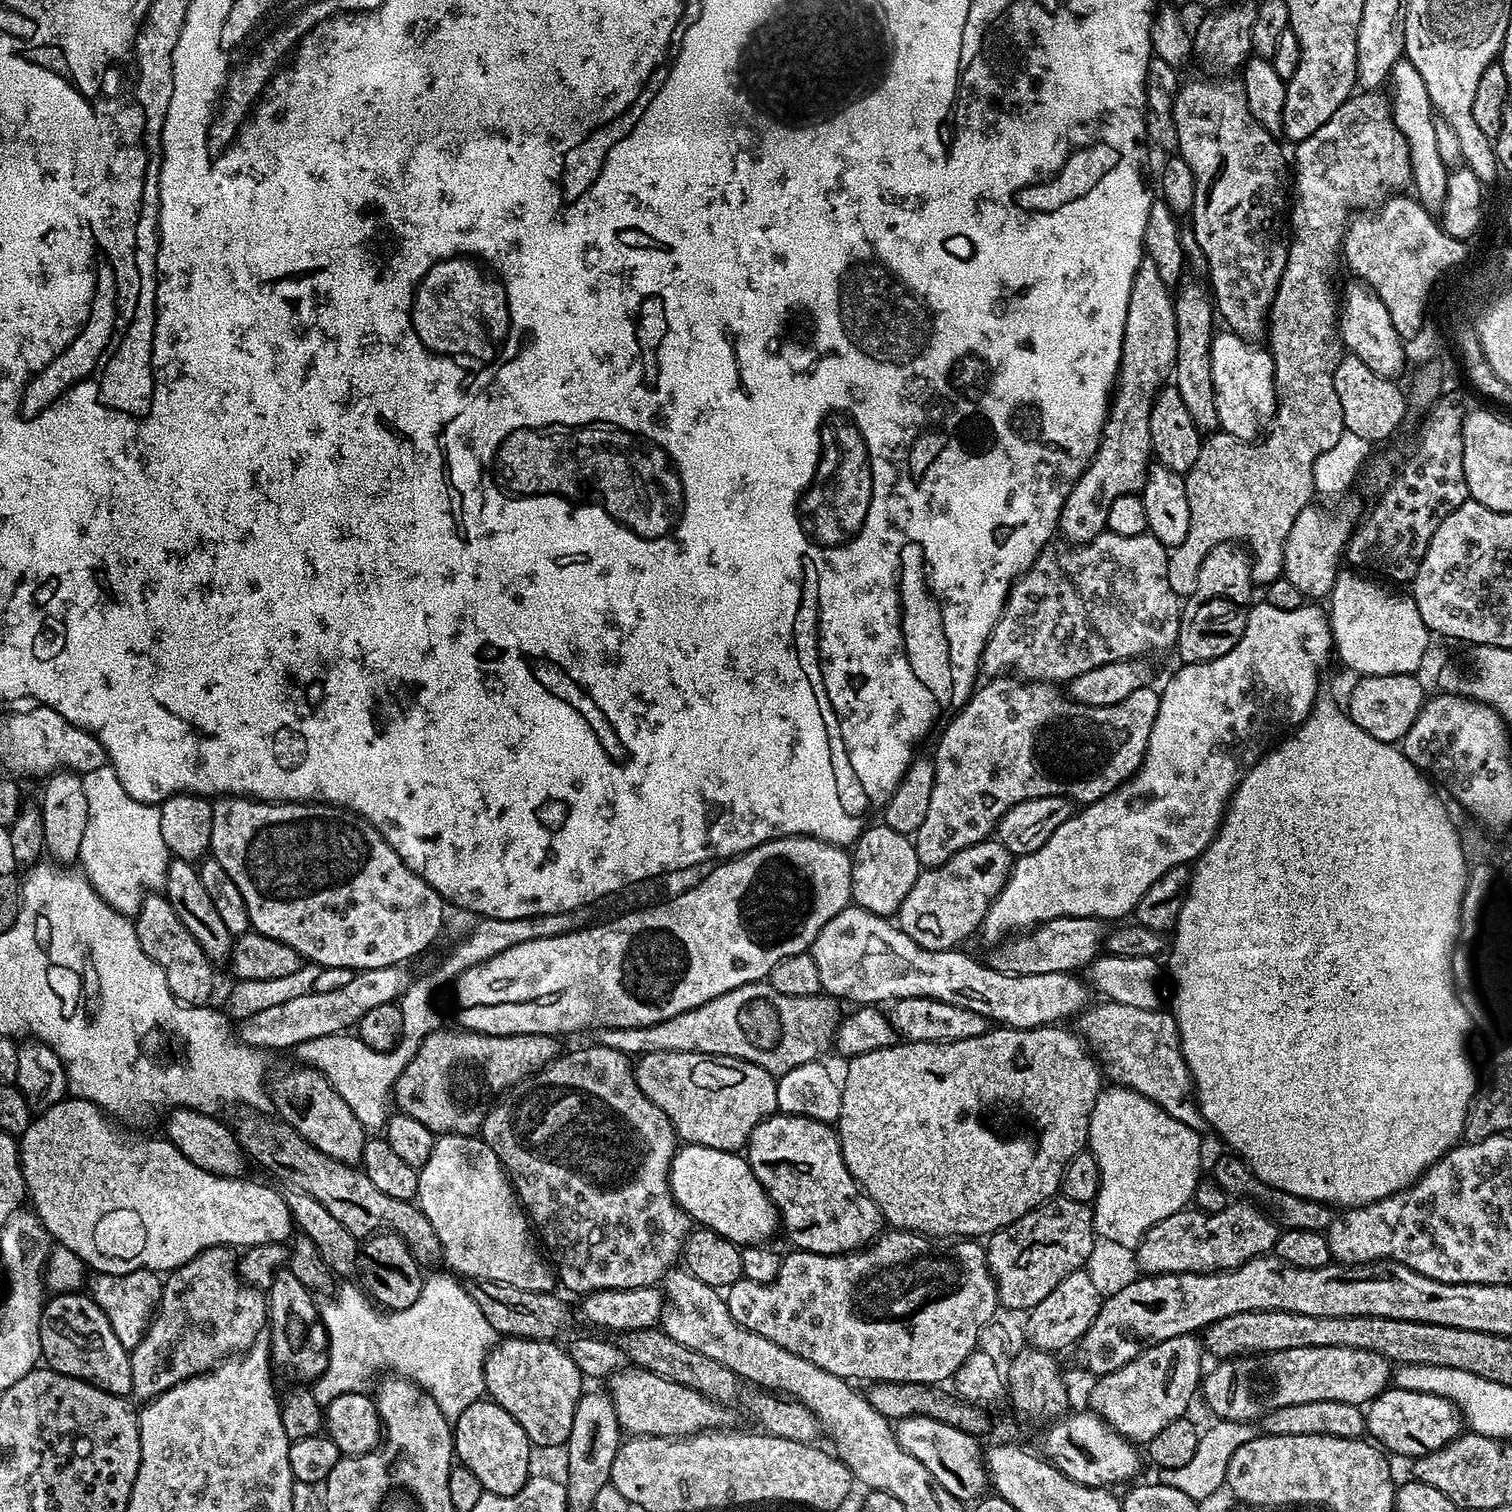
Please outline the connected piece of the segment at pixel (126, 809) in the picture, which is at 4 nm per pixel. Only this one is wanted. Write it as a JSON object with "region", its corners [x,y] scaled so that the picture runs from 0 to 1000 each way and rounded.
{"region":[[[73,507],[55,511],[53,517],[54,522],[57,522],[58,538],[52,567],[52,573],[58,578],[63,577],[63,591],[73,601],[83,606],[89,606],[99,592],[108,588],[111,575],[112,564],[110,557],[107,557],[107,546],[104,546],[105,534],[86,528]]]}

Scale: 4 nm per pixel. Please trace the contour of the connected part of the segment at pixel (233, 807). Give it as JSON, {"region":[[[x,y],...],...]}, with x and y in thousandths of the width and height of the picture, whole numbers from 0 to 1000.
{"region":[[[147,526],[140,532],[142,538],[142,549],[139,549],[140,568],[147,570],[147,575],[155,581],[155,586],[157,586],[157,591],[160,591],[160,597],[163,597],[163,604],[164,610],[169,616],[174,618],[176,620],[181,620],[189,626],[192,626],[200,634],[212,640],[220,640],[226,639],[231,640],[235,643],[241,643],[248,640],[255,640],[261,638],[267,639],[274,632],[278,632],[288,621],[291,619],[291,616],[294,614],[294,601],[295,596],[289,591],[282,583],[253,554],[253,552],[245,544],[242,544],[239,540],[229,534],[224,534],[221,532],[210,532],[208,530],[199,530],[191,532],[190,530],[178,530],[177,529],[168,529],[160,526]]]}

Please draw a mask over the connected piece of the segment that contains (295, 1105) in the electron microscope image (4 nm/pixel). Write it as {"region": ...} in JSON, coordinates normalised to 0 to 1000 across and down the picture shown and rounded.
{"region":[[[206,705],[198,706],[184,712],[181,717],[179,715],[179,730],[183,732],[182,737],[197,747],[197,750],[200,750],[200,753],[202,753],[205,758],[213,761],[213,763],[225,767],[227,770],[237,771],[242,753],[242,747],[239,742],[234,739],[234,734],[229,731],[226,724],[221,721],[214,710]]]}

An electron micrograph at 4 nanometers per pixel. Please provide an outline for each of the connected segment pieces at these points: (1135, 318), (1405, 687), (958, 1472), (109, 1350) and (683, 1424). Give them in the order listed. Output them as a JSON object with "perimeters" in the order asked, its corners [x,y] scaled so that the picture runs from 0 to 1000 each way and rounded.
{"perimeters":[[[[759,171],[754,173],[750,181],[750,187],[747,189],[747,200],[745,202],[745,216],[742,224],[742,237],[741,246],[738,248],[738,255],[734,263],[733,276],[730,277],[730,283],[728,286],[728,292],[725,300],[718,308],[718,311],[710,319],[710,324],[705,327],[705,332],[702,335],[702,340],[700,347],[700,354],[706,356],[707,360],[720,360],[733,348],[733,341],[737,329],[751,328],[757,324],[759,318],[759,310],[763,304],[762,293],[761,292],[761,271],[763,269],[765,262],[768,257],[773,253],[778,242],[779,234],[779,218],[776,210],[776,194],[773,188],[769,187],[766,181],[766,176]]],[[[934,446],[899,448],[892,460],[892,466],[890,465],[892,474],[901,480],[906,488],[911,488],[911,491],[923,492],[928,490],[933,480],[935,480],[935,475],[938,475],[943,462],[943,457],[937,449]]],[[[600,937],[592,940],[591,944],[594,956],[601,962],[604,962],[604,964],[607,964],[607,967],[610,967],[610,970],[612,970],[612,972],[615,972],[631,991],[645,993],[654,986],[652,960],[650,957],[648,958],[649,953],[646,950],[614,937]]],[[[52,854],[37,856],[30,862],[26,869],[26,893],[28,899],[36,907],[65,917],[76,923],[87,923],[86,894],[78,888],[73,872],[61,860]]],[[[413,903],[401,911],[401,915],[410,944],[418,950],[458,950],[460,947],[470,947],[483,942],[481,942],[484,939],[483,931],[426,905]]]]}

